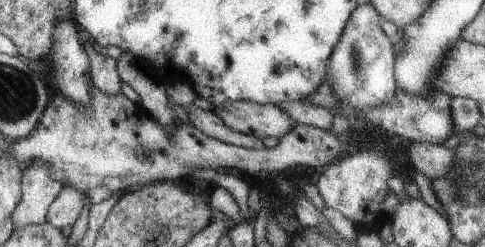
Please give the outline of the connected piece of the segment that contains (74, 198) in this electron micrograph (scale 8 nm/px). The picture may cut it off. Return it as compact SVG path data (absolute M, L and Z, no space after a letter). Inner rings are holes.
M63 187L56 200L49 206L47 212L48 224L62 229L68 224L73 225L84 204L84 193L74 187Z

